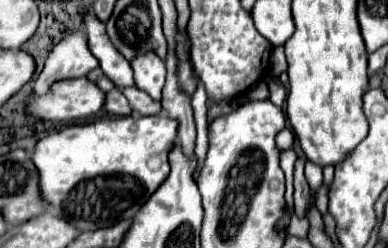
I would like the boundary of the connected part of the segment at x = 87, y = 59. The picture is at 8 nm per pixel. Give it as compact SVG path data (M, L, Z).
M84 32L66 34L50 52L44 70L36 78L34 92L48 94L52 84L60 80L84 78L90 70L98 66L98 60L92 56Z

